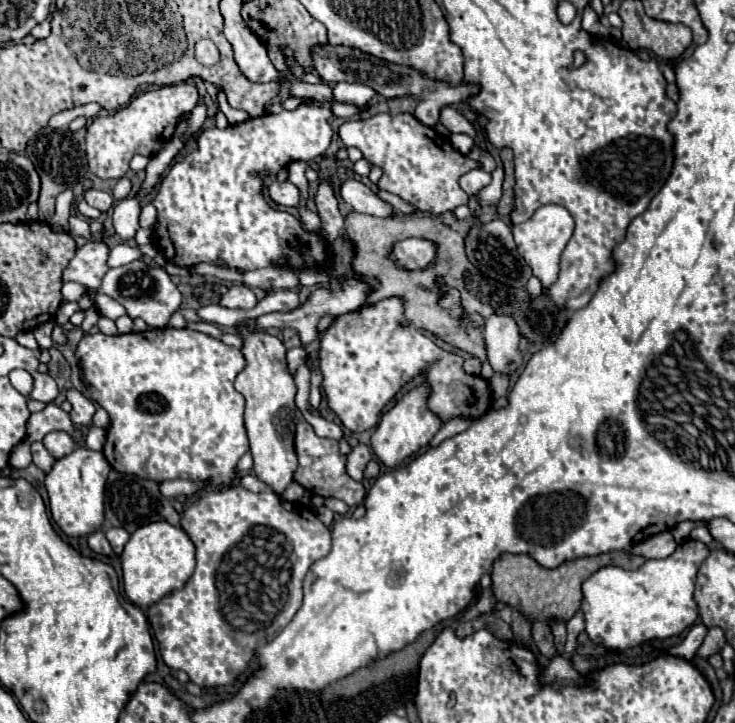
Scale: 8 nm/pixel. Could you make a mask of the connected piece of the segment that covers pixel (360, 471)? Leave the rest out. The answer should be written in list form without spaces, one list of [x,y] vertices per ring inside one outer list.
[[[358,445],[358,447],[354,447],[352,451],[350,451],[350,455],[348,455],[348,463],[346,463],[346,471],[348,471],[348,475],[352,477],[352,479],[356,479],[356,481],[362,481],[362,477],[364,477],[364,469],[366,469],[366,463],[372,459],[372,453],[370,453],[370,449],[366,447],[366,445]]]

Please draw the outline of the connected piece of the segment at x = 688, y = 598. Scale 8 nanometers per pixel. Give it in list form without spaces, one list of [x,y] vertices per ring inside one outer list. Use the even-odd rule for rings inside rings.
[[[686,539],[684,543],[678,545],[678,549],[670,557],[646,559],[638,569],[626,571],[622,567],[612,567],[612,565],[598,569],[582,585],[584,601],[580,609],[586,615],[586,633],[590,635],[590,639],[610,649],[628,649],[648,639],[666,639],[666,637],[680,635],[686,627],[694,625],[698,617],[698,605],[694,601],[694,583],[696,583],[698,567],[708,557],[708,553],[710,549],[702,541]]]

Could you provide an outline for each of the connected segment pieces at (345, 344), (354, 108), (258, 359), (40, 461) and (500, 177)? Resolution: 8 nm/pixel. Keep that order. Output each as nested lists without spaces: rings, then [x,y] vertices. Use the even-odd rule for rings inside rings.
[[[398,297],[336,317],[324,331],[320,343],[320,369],[324,375],[322,387],[328,405],[352,433],[372,429],[378,423],[382,407],[406,381],[426,367],[426,379],[432,385],[428,407],[434,413],[438,413],[444,421],[458,415],[466,415],[470,419],[484,415],[490,407],[488,381],[464,373],[462,363],[462,357],[436,347],[430,337],[424,337],[404,319],[404,303]],[[400,321],[404,321],[404,327],[400,327]]]
[[[344,103],[344,105],[334,105],[332,107],[334,115],[336,117],[344,117],[344,119],[350,119],[354,115],[362,115],[368,111],[368,105],[366,107],[358,107],[358,105],[350,105],[350,103]]]
[[[242,329],[246,357],[244,371],[236,377],[236,391],[246,397],[246,433],[250,441],[250,453],[254,457],[254,475],[266,483],[266,487],[278,495],[294,481],[294,471],[298,467],[296,449],[294,449],[294,431],[296,431],[296,385],[292,375],[286,369],[286,347],[280,339],[268,335],[266,331]]]
[[[40,441],[32,443],[32,457],[34,457],[34,465],[38,465],[44,473],[48,473],[48,471],[52,469],[54,461],[56,461],[56,459],[46,451],[46,447],[44,447]]]
[[[498,167],[498,169],[492,173],[492,183],[478,193],[480,203],[482,203],[482,205],[496,205],[498,199],[500,199],[500,195],[502,195],[502,183],[504,183],[504,169]]]

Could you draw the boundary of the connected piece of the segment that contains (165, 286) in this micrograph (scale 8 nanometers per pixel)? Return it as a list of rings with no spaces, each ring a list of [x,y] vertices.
[[[142,259],[132,261],[128,265],[122,265],[122,267],[116,267],[116,269],[110,269],[104,275],[100,289],[108,297],[116,299],[126,309],[126,315],[130,315],[132,319],[140,317],[150,327],[156,327],[156,329],[168,325],[172,313],[178,311],[180,301],[182,301],[180,291],[176,287],[176,283],[172,281],[172,277],[164,269],[156,269],[156,267],[146,265]]]

